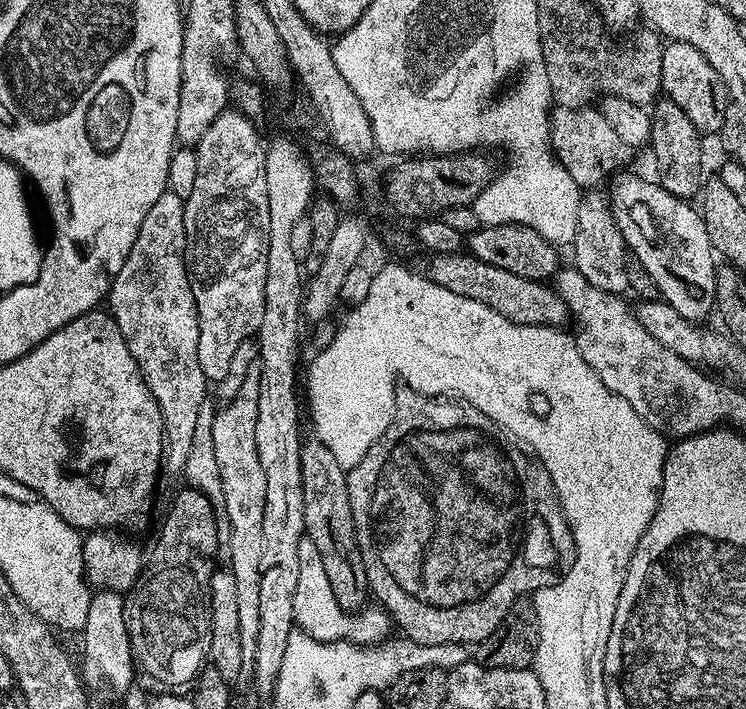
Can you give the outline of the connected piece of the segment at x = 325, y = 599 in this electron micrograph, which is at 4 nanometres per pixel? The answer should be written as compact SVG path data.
M304 538L300 541L298 550L297 589L294 590L293 618L295 627L313 636L316 640L346 640L350 644L379 644L389 639L390 617L379 606L365 606L355 614L346 610L334 598L334 590L330 590L330 581L326 578L326 570L322 570L322 557L313 546L311 540Z

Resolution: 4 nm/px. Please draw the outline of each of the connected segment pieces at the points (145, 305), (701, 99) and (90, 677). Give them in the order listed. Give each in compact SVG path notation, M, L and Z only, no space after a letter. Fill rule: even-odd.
M167 191L162 194L162 198L158 198L158 202L154 202L154 206L150 206L150 211L146 213L146 218L142 218L142 230L138 230L138 238L134 238L134 246L130 246L130 254L126 258L126 262L122 262L122 270L118 270L118 274L112 279L112 288L108 291L106 297L107 311L114 318L118 330L122 330L122 334L126 338L126 346L130 346L130 354L134 358L134 362L138 362L140 372L144 375L146 386L160 407L162 426L164 427L162 468L165 473L175 472L175 474L182 473L183 467L186 466L190 446L193 445L194 430L199 426L199 408L206 404L204 395L210 392L210 381L202 374L202 366L198 366L198 310L194 302L192 283L188 280L188 266L184 263L184 247L186 246L184 202L185 197Z
M673 40L663 45L664 53L662 54L662 78L660 86L663 95L674 102L674 106L682 109L682 114L694 122L694 126L702 134L719 133L726 106L730 103L728 91L718 78L718 70L702 58L702 50L690 46L690 42L678 42Z
M100 590L93 595L90 602L82 633L84 661L79 661L78 664L83 683L89 689L113 688L116 692L124 692L132 684L134 665L128 627L124 621L124 601L125 597L119 591Z

